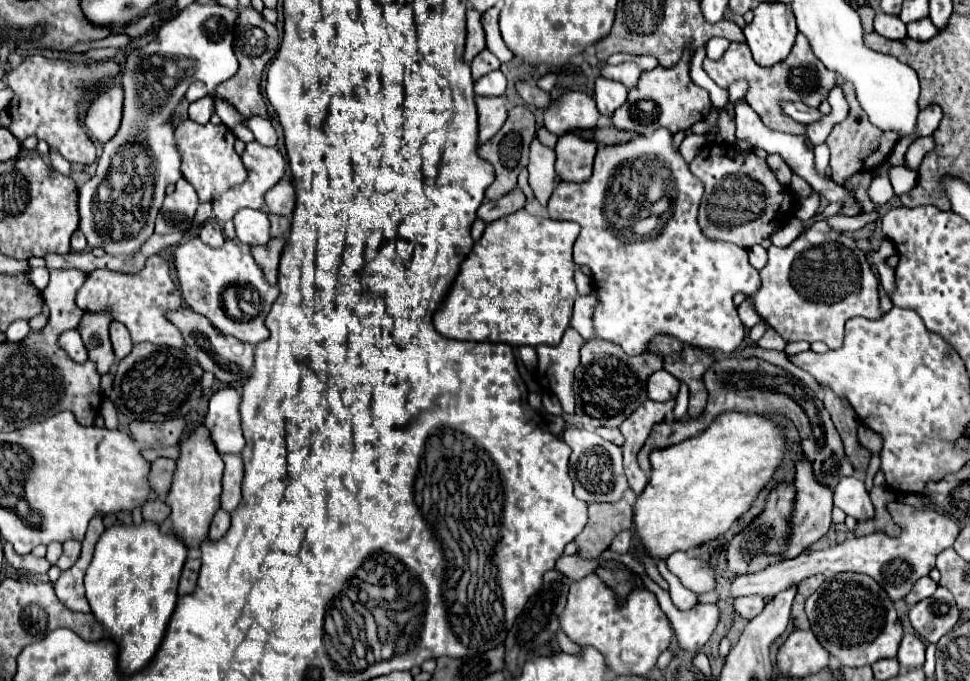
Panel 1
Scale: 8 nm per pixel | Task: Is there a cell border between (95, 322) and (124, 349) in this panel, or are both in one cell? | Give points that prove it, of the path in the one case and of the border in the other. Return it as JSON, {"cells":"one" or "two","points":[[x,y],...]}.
{"cells":"two","points":[[114,320],[110,326],[110,340],[117,361]]}

